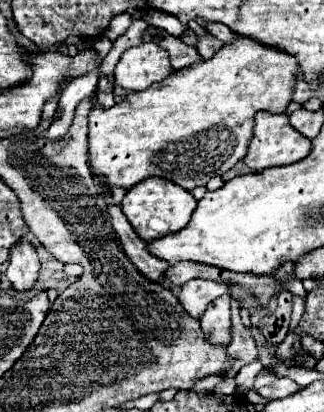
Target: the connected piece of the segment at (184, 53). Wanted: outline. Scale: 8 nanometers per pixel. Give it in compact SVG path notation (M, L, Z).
M154 29L152 33L146 33L144 41L154 41L154 43L158 43L162 49L166 49L166 51L170 53L170 61L172 61L174 71L180 71L180 69L184 69L184 67L190 67L190 65L194 65L196 61L202 59L194 47L182 43L180 39L168 35L168 33L166 33L166 37L164 37L164 35L162 35L160 31L156 31L156 29Z

